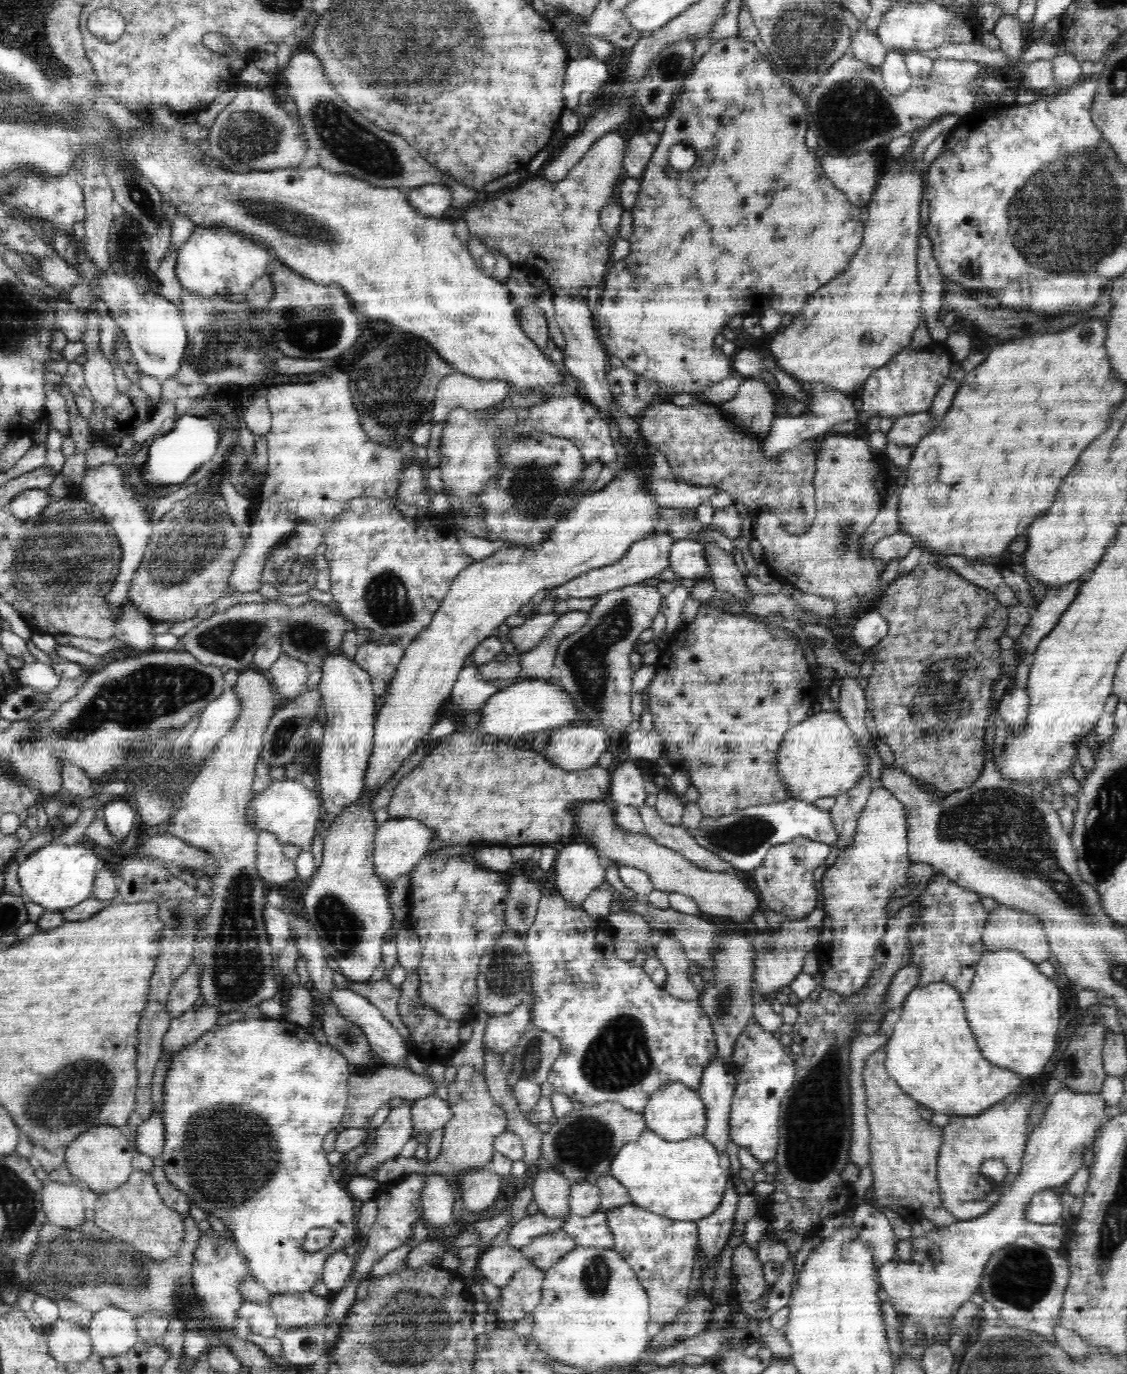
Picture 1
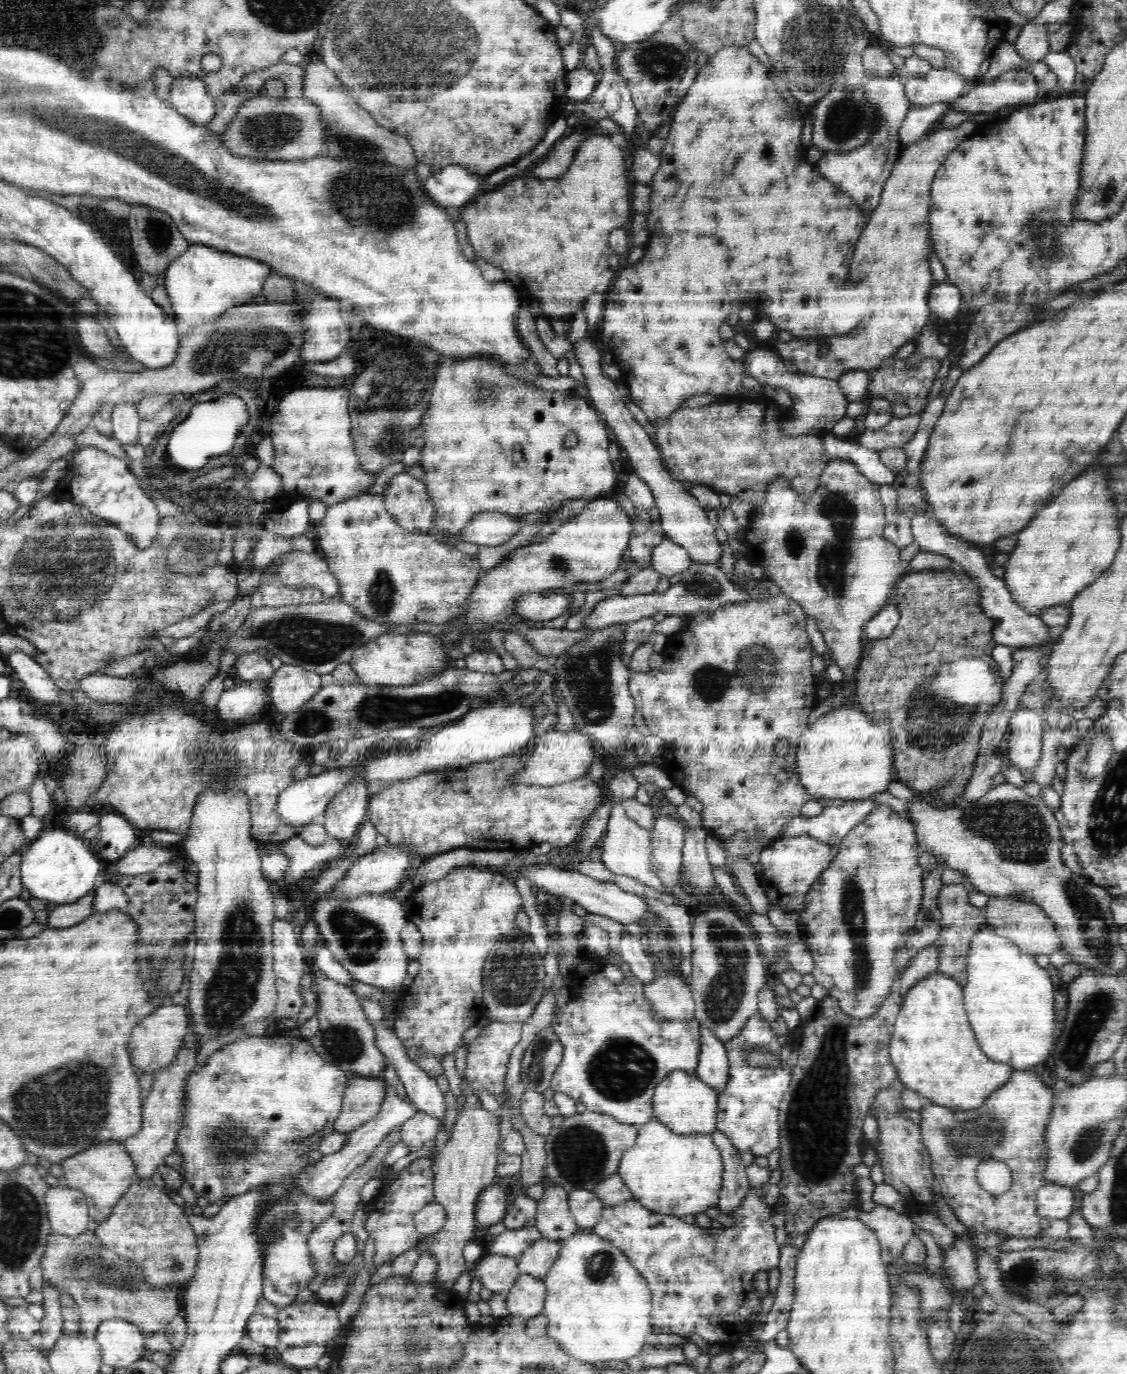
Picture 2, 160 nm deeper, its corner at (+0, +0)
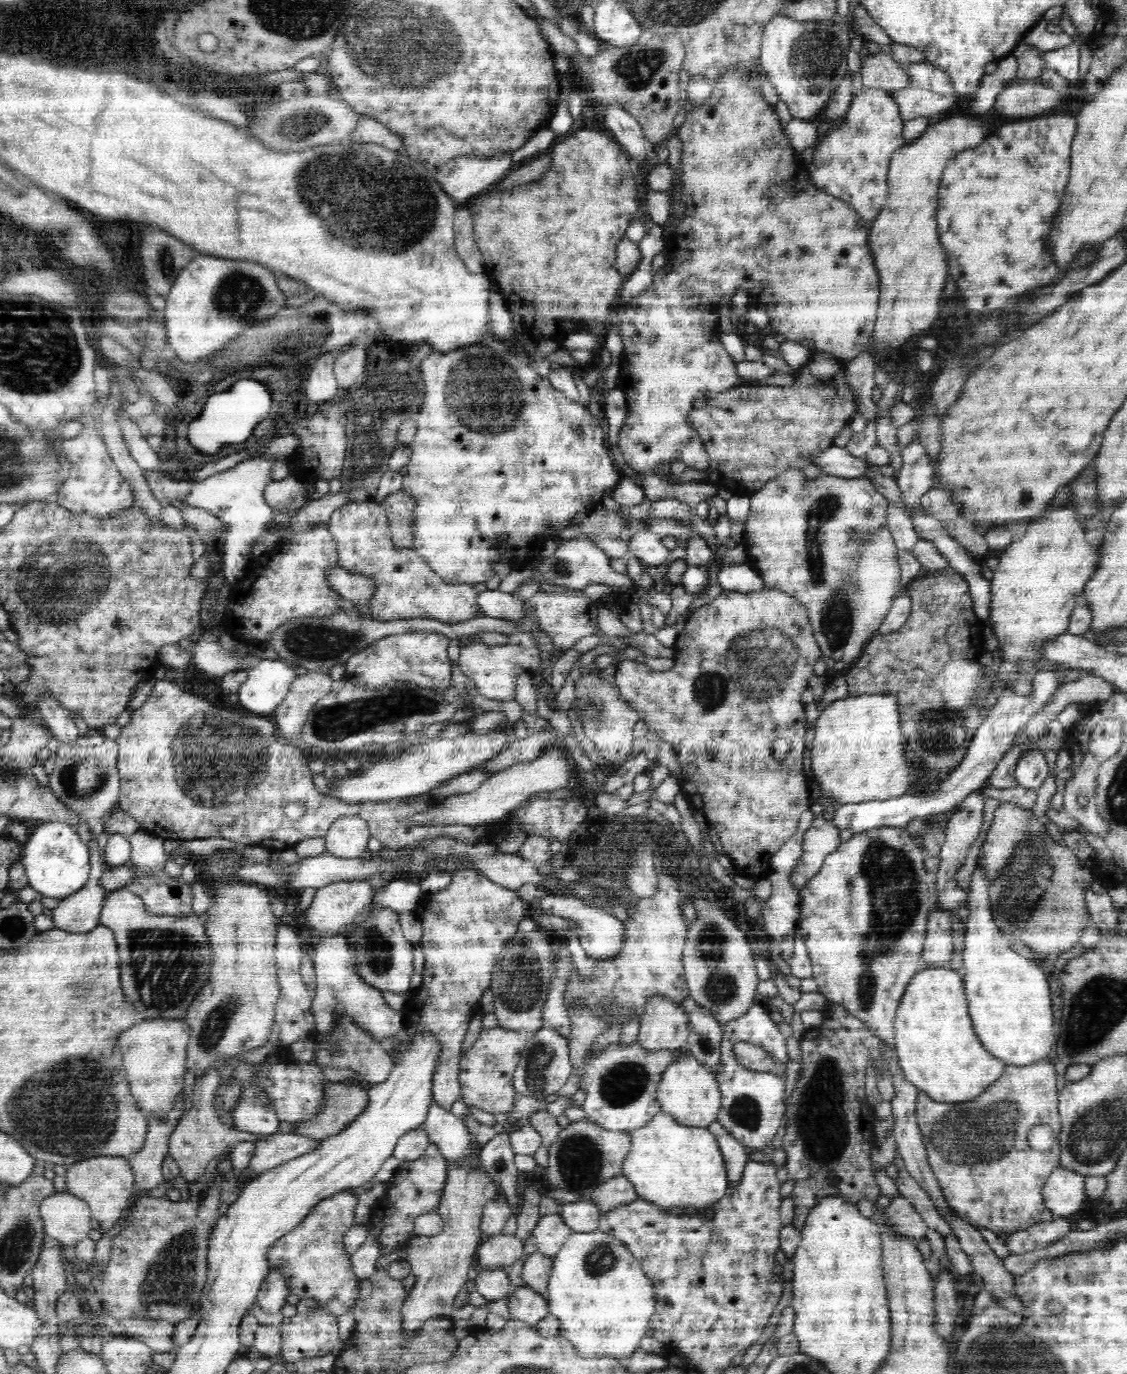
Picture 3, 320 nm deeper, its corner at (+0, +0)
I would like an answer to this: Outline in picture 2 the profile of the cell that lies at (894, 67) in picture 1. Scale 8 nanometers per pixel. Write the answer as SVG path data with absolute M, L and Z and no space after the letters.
M898 74L892 77L868 77L862 86L863 93L879 114L879 127L873 132L870 142L846 152L825 152L816 163L821 176L851 196L856 206L864 212L872 212L880 204L886 179L890 176L894 162L904 150L898 139L898 132L907 112L913 108L906 96L904 83L904 79Z

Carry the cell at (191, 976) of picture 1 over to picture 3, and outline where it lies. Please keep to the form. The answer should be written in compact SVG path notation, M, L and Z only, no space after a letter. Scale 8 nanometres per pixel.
M184 1018L180 1020L141 1020L122 1032L118 1048L122 1052L123 1065L129 1087L138 1108L148 1117L166 1118L174 1108L174 1100L184 1088L187 1072L187 1046L191 1029Z

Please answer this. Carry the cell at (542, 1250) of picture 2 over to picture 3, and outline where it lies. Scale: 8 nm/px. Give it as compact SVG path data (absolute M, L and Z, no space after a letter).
M537 1250L524 1260L522 1282L526 1287L530 1287L546 1297L552 1267L553 1257L546 1256Z

